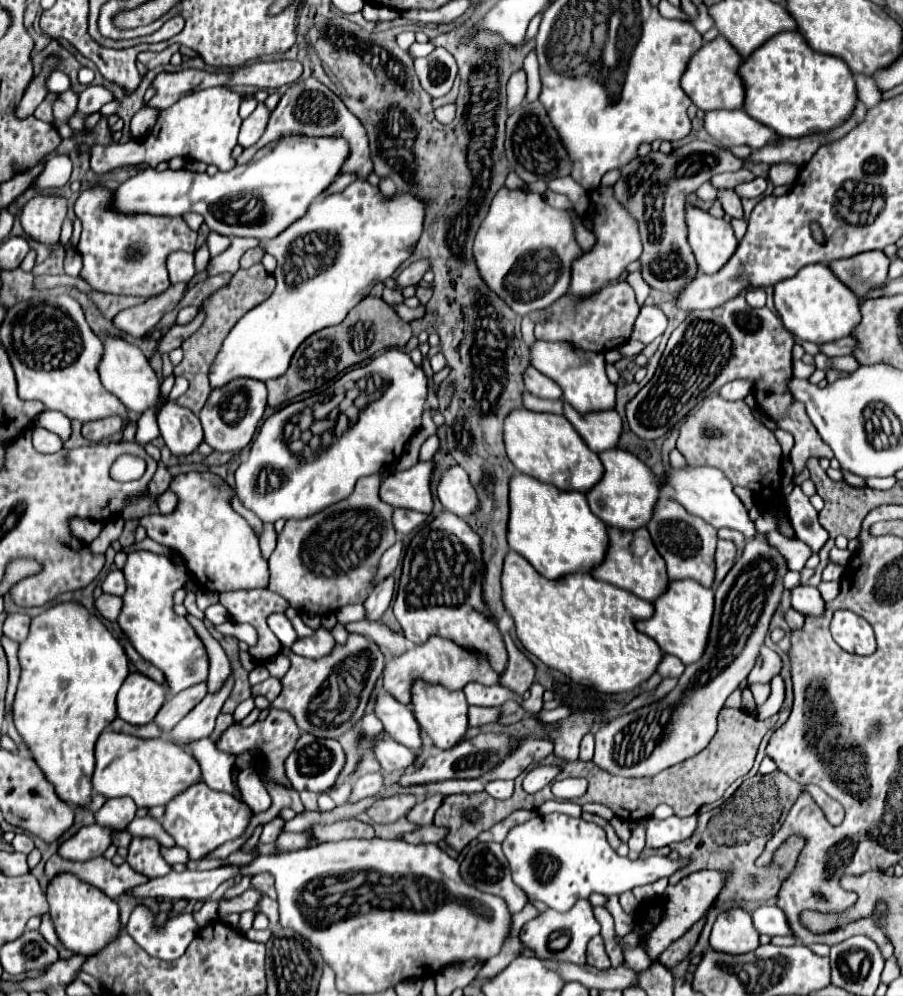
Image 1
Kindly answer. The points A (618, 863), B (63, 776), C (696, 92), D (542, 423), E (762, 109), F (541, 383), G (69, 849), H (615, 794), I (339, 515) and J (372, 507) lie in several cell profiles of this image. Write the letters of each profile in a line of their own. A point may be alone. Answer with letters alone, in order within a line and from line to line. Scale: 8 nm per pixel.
A
B
C
D
E
F
G
H
I J

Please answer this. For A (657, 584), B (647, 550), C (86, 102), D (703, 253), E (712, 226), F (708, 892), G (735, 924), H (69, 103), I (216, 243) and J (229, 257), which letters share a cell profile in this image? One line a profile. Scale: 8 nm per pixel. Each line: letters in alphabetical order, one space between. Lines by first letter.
A B
C
D E
F
G
H
I
J

